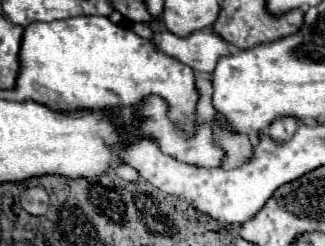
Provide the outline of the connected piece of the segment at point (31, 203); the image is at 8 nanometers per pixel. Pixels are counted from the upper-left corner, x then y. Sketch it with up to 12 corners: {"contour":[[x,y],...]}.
{"contour":[[39,187],[21,195],[21,207],[31,215],[45,215],[49,195]]}

